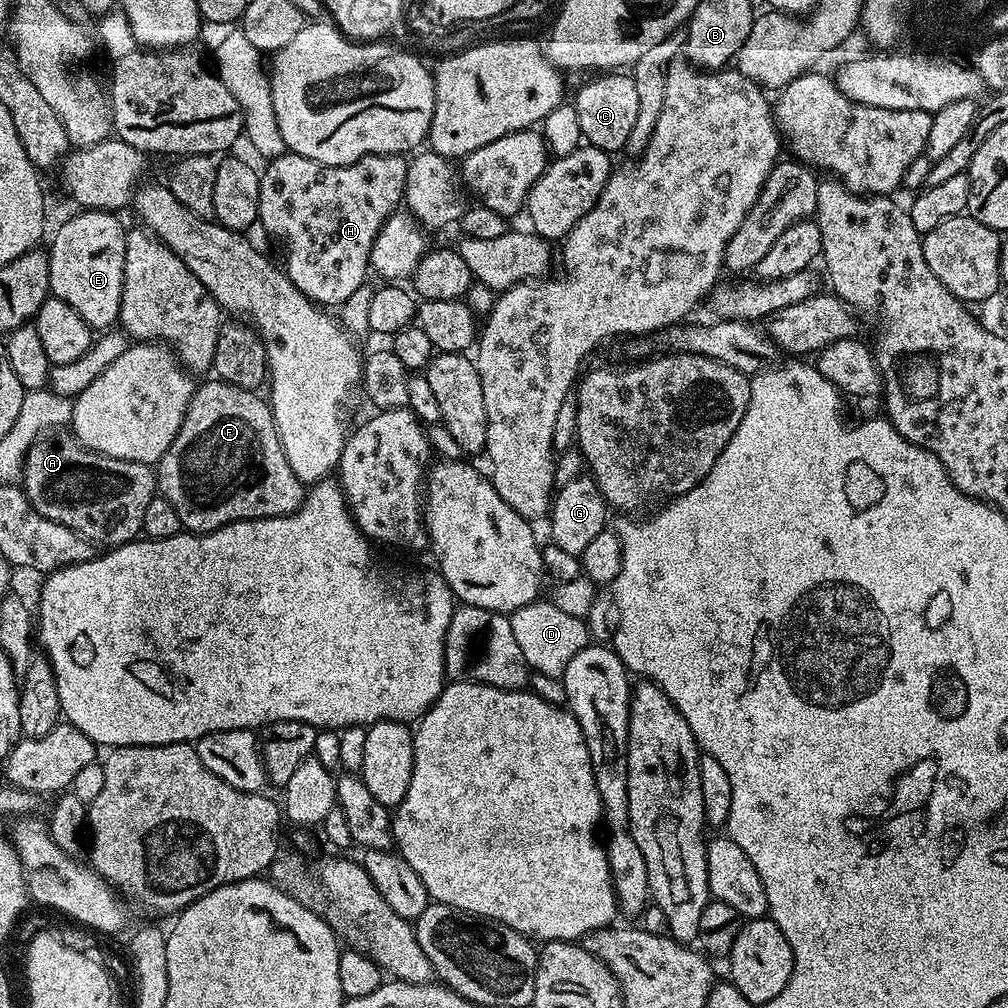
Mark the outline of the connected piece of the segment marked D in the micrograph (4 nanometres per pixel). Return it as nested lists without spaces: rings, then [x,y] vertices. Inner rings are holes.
[[[533,602],[526,607],[509,615],[511,629],[522,648],[523,657],[526,658],[529,669],[544,676],[561,677],[570,658],[581,649],[589,647],[591,635],[588,633],[586,622],[575,613],[566,612],[554,602],[540,604]]]

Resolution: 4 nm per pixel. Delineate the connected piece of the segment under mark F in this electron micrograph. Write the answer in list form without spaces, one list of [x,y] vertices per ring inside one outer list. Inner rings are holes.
[[[219,378],[211,379],[206,381],[201,388],[199,385],[193,391],[192,401],[188,404],[182,426],[178,430],[174,442],[170,442],[170,450],[166,450],[166,454],[162,454],[159,464],[155,465],[154,471],[156,473],[156,486],[159,495],[164,496],[166,502],[170,502],[170,506],[174,506],[174,510],[178,510],[181,529],[187,530],[192,534],[213,532],[227,524],[237,524],[240,520],[265,520],[271,516],[289,516],[289,514],[299,508],[300,501],[306,495],[306,488],[305,485],[300,483],[300,479],[294,474],[294,470],[290,470],[290,462],[286,462],[286,454],[282,450],[280,435],[272,417],[271,403],[265,397],[263,400],[262,397],[256,396],[260,394],[257,394],[255,391],[239,388]]]

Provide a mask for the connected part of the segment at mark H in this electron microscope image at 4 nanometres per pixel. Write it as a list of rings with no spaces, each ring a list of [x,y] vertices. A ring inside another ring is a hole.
[[[285,151],[284,155],[273,156],[265,164],[268,165],[260,172],[258,224],[284,243],[282,264],[290,282],[294,282],[294,286],[298,286],[298,290],[302,290],[302,294],[306,294],[314,304],[346,303],[370,276],[374,242],[392,213],[401,207],[408,160],[400,154],[374,154],[335,168],[296,152]]]

